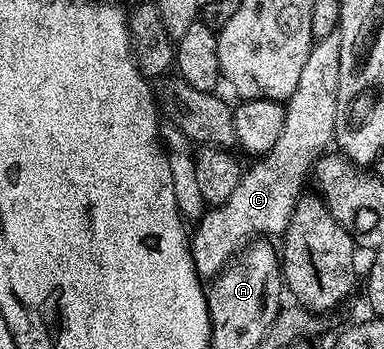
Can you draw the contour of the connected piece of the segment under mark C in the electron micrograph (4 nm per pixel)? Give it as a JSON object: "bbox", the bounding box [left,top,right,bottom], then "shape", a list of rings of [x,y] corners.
{"bbox":[190,32,340,280],"shape":[[[335,32],[315,41],[308,60],[300,72],[296,92],[286,99],[284,128],[280,140],[263,155],[254,167],[243,173],[236,192],[222,206],[203,213],[192,230],[190,251],[198,277],[213,280],[230,265],[232,259],[259,236],[285,234],[294,206],[303,193],[302,181],[307,181],[312,167],[334,142],[336,128],[336,92],[340,92],[340,36]]]}

